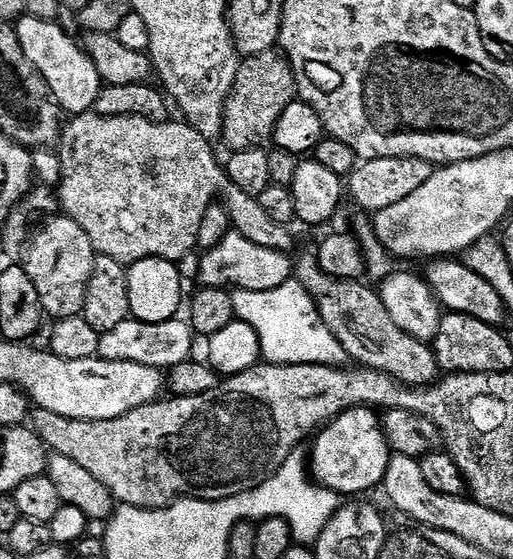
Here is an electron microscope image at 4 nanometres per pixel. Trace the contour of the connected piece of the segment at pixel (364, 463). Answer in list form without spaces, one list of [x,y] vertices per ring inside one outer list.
[[[370,407],[346,409],[340,417],[324,424],[314,441],[311,457],[309,453],[309,473],[318,484],[340,495],[367,493],[382,486],[393,454],[376,410]]]

